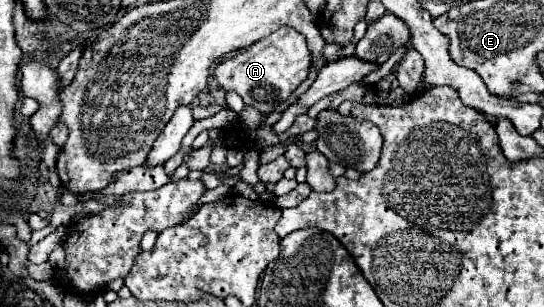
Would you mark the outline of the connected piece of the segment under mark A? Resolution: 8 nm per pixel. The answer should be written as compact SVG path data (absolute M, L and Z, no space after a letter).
M282 27L274 31L268 39L256 41L246 49L240 49L236 55L214 67L214 79L220 89L236 91L246 105L270 113L276 105L286 101L292 91L308 77L310 71L310 51L306 47L306 39L290 27Z

